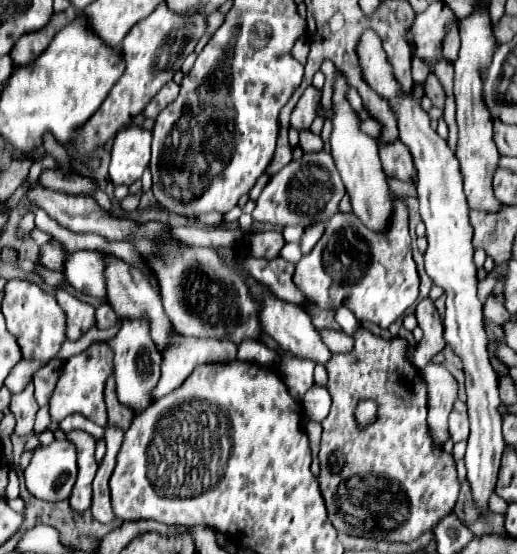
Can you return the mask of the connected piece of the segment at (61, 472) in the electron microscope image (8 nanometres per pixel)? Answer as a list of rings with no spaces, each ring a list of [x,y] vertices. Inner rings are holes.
[[[55,440],[49,446],[37,446],[33,452],[33,458],[29,466],[25,468],[25,488],[31,496],[47,502],[59,502],[65,500],[71,494],[71,488],[75,484],[75,446],[69,440]]]

